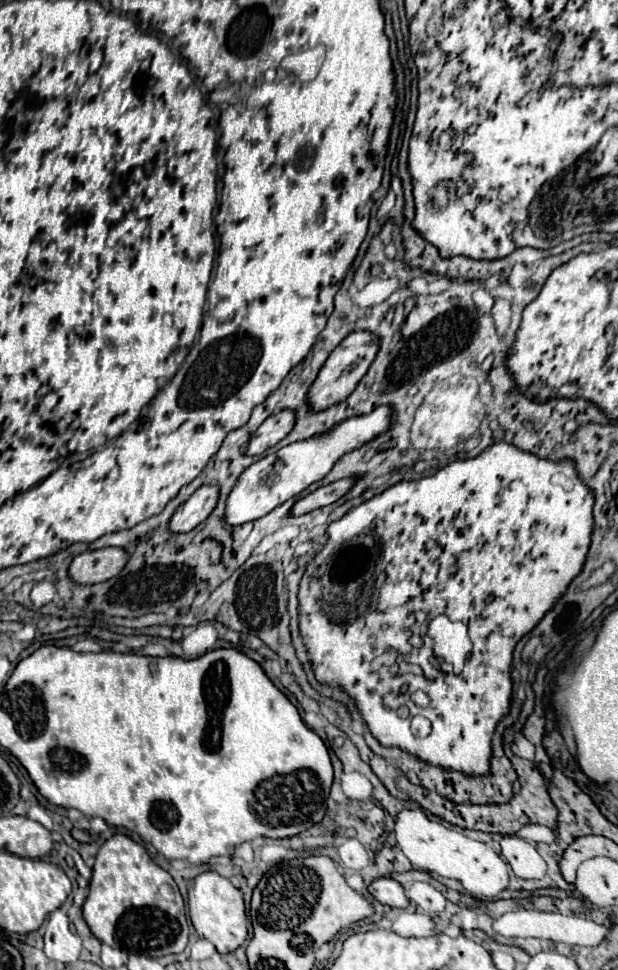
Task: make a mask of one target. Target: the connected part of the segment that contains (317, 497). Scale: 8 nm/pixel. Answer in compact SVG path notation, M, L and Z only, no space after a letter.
M354 478L338 480L338 482L328 484L328 486L320 486L318 490L314 490L314 492L310 492L308 496L300 498L300 500L292 506L290 514L292 514L292 516L302 516L302 514L308 514L308 512L312 512L312 510L316 510L316 508L334 504L340 496L344 496L344 494L350 490L352 484L354 484Z

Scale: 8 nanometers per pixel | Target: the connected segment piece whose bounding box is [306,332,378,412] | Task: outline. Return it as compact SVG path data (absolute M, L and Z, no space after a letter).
M352 332L350 336L346 336L336 346L336 350L328 356L328 360L324 362L324 366L320 368L316 380L310 386L310 392L306 396L306 402L308 402L310 410L320 412L320 410L326 410L326 408L346 400L354 392L356 384L366 374L370 364L374 362L376 354L378 354L378 340L370 332Z

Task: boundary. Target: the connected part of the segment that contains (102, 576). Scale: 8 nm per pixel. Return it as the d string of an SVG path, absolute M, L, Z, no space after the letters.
M122 548L88 550L70 562L68 574L76 584L98 584L116 576L124 568L126 560L128 556Z

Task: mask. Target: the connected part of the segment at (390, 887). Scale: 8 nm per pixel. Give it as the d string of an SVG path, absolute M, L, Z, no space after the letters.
M378 878L370 884L370 894L390 908L406 908L410 900L404 894L404 888L394 878Z

